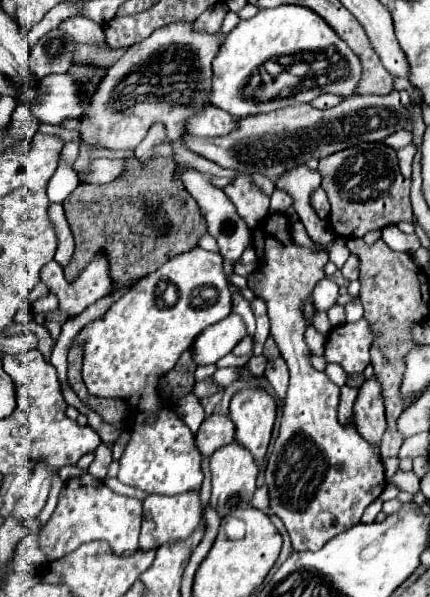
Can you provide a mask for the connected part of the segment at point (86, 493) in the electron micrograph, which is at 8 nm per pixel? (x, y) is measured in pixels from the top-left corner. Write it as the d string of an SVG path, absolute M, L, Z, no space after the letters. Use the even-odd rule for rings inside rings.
M85 473L65 481L59 493L57 509L39 533L39 549L49 557L49 561L53 561L71 553L83 543L103 539L111 545L115 555L133 555L139 549L137 539L141 531L141 519L143 503L139 499L117 495L103 481Z

